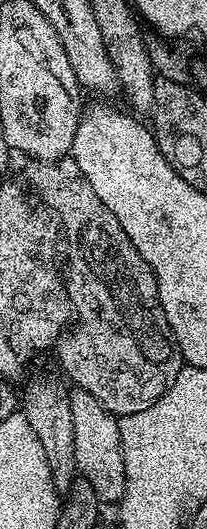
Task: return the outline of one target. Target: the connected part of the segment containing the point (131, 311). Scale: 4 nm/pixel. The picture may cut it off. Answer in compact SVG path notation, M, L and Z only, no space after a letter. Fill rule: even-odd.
M63 157L58 162L38 162L33 160L28 165L30 182L28 182L28 185L30 187L33 185L37 189L38 196L42 198L38 199L55 215L56 221L63 231L64 245L65 242L69 245L69 258L67 254L63 273L65 276L65 287L69 293L69 301L72 302L75 311L75 325L57 343L55 355L57 354L58 360L61 361L61 366L65 369L66 376L73 381L72 385L76 389L91 392L91 396L95 396L99 400L99 404L103 404L112 414L122 416L143 412L143 408L151 408L151 404L155 404L155 400L159 400L164 396L167 388L171 388L175 376L179 376L179 372L183 369L181 349L177 347L177 342L173 339L173 333L167 324L167 316L163 312L161 301L157 295L157 278L153 275L153 270L147 264L147 260L143 260L143 256L139 256L135 244L131 244L127 232L123 232L123 224L119 224L119 220L115 220L115 212L111 212L111 208L107 208L107 204L103 204L103 200L99 200L99 196L95 196L95 188L91 188L87 176L83 176L83 172L79 172L79 164L75 164L72 157Z

